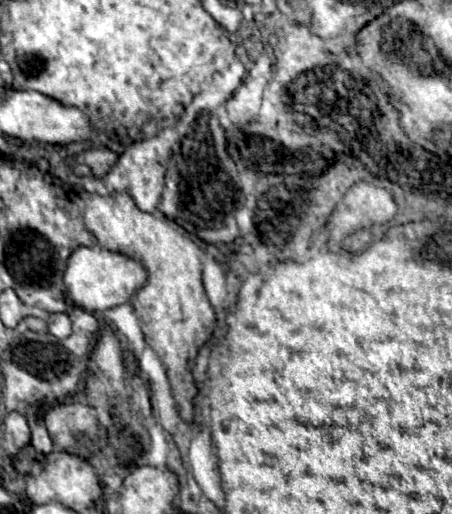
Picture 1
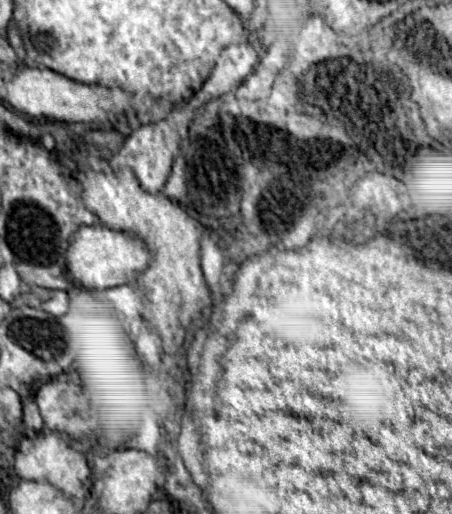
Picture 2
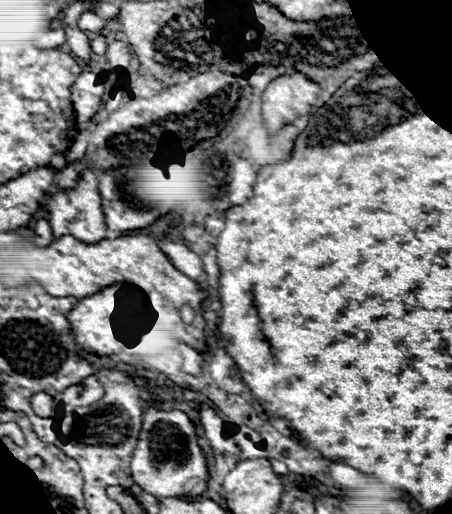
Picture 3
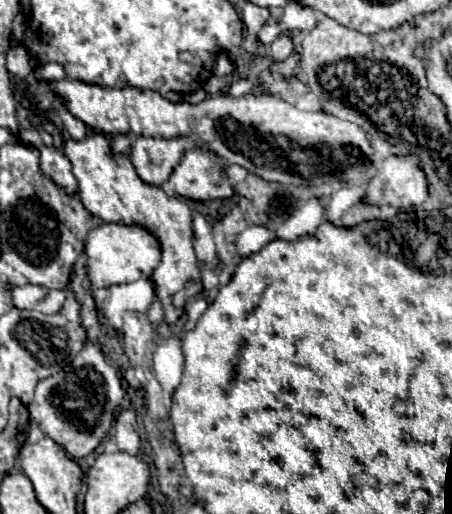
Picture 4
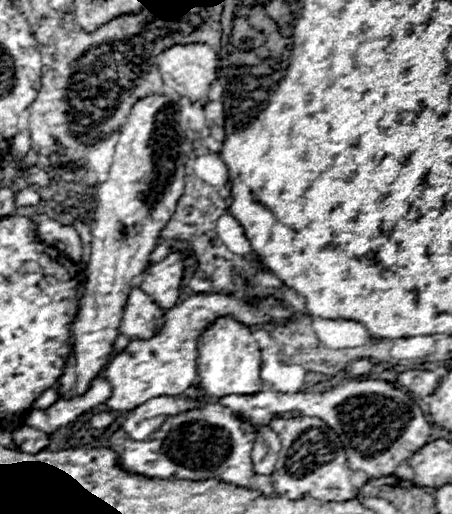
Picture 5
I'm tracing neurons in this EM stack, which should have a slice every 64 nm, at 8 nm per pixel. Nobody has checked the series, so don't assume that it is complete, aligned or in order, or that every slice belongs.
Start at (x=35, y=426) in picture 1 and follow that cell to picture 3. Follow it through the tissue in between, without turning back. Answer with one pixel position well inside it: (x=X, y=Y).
(x=151, y=503)

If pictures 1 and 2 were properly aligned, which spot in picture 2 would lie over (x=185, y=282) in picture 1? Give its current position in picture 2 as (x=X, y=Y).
(x=185, y=267)

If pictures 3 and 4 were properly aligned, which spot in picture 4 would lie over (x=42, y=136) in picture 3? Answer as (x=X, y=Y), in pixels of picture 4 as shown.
(x=170, y=71)

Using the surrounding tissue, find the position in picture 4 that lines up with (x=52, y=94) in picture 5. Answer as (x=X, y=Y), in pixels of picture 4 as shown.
(x=367, y=44)

